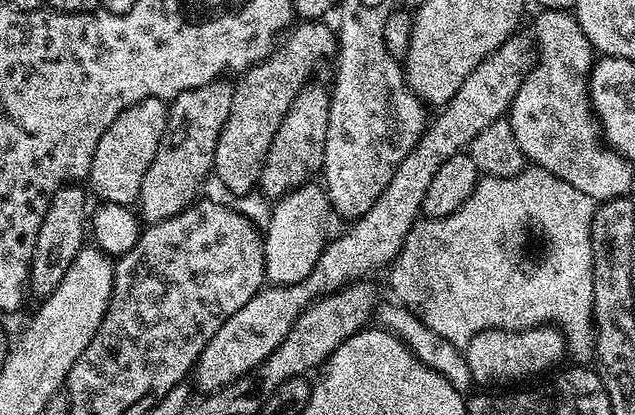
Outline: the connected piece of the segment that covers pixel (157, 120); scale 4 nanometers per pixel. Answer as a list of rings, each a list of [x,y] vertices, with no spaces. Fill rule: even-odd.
[[[147,96],[134,106],[122,109],[118,118],[110,122],[106,134],[98,138],[98,150],[94,150],[87,179],[87,183],[92,184],[91,191],[96,191],[103,203],[125,206],[137,203],[139,191],[142,190],[142,180],[146,170],[150,169],[154,154],[157,153],[167,121],[168,104],[153,96]]]

